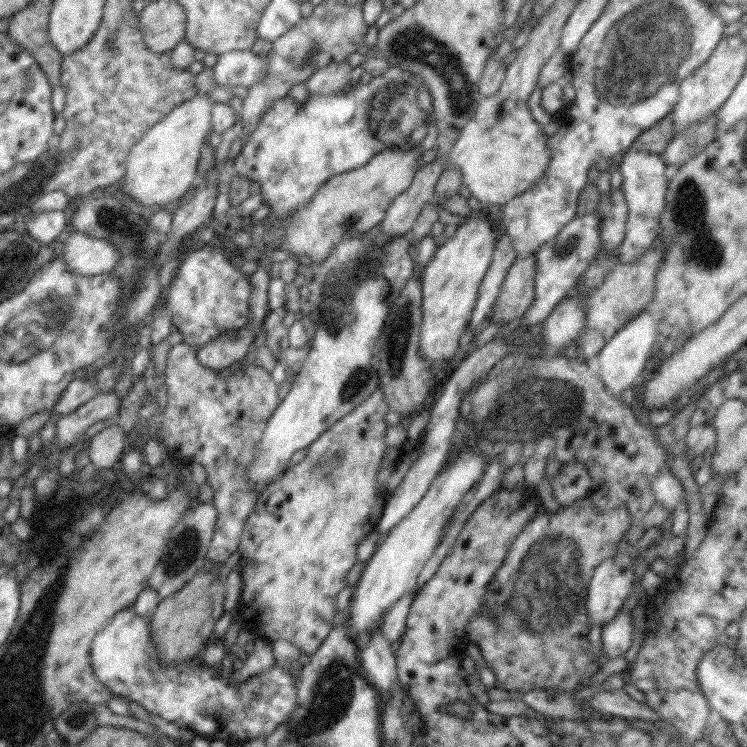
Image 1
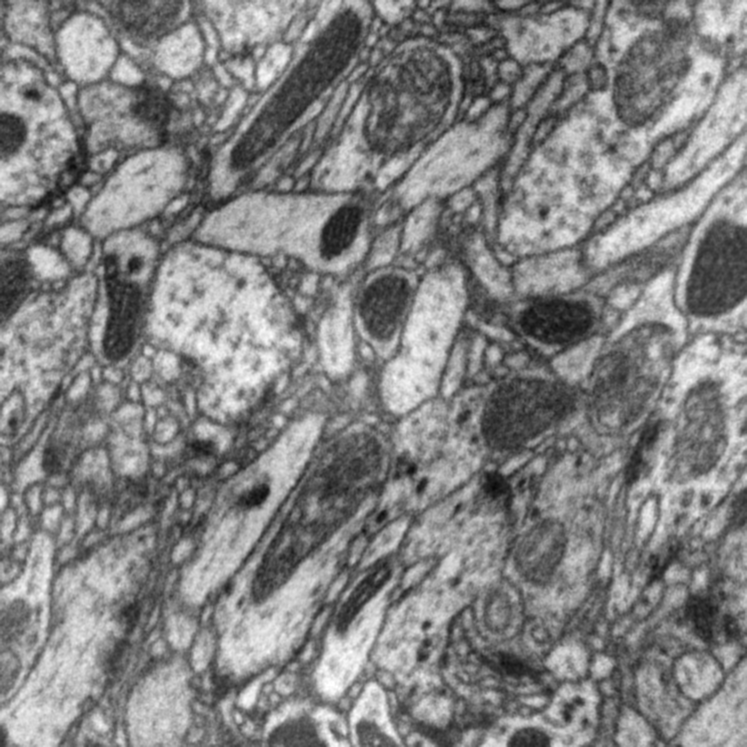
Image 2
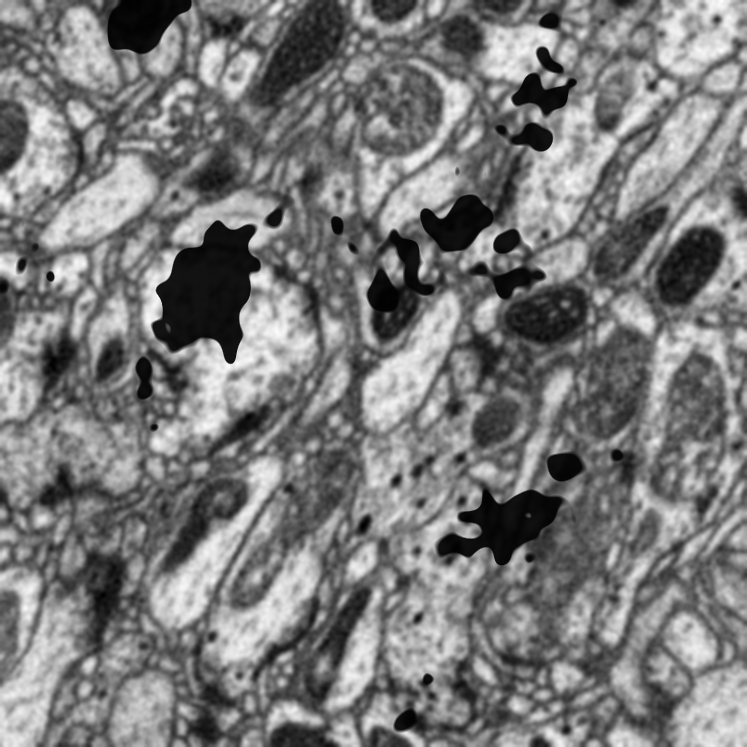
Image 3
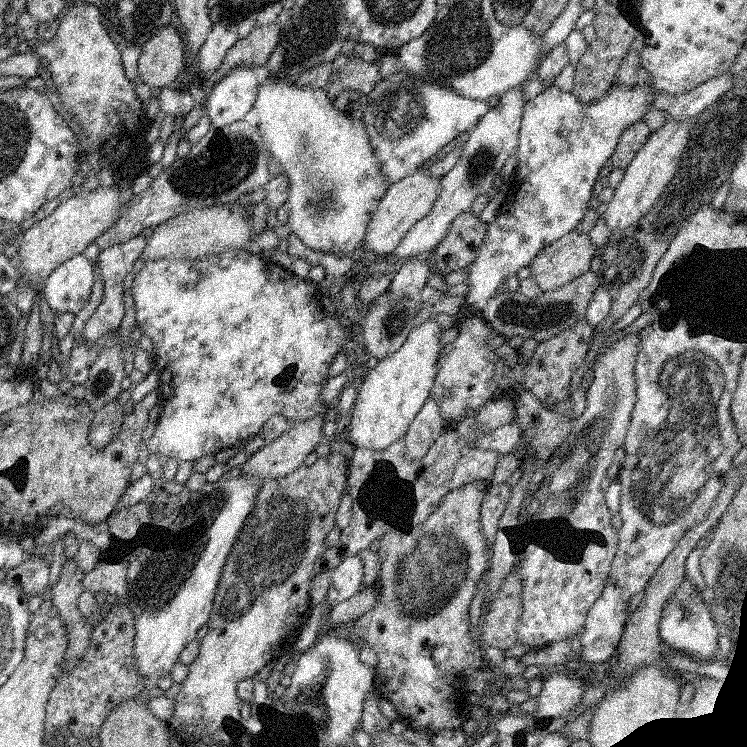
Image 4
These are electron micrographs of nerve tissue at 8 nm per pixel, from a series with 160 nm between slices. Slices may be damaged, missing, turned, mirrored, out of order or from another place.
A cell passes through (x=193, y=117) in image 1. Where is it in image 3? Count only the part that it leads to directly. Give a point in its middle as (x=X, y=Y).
(x=127, y=192)

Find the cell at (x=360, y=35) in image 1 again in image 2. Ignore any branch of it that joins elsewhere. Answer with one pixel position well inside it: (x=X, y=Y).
(x=331, y=48)

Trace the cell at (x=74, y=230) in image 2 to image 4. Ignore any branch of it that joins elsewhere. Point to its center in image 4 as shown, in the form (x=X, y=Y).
(x=68, y=290)

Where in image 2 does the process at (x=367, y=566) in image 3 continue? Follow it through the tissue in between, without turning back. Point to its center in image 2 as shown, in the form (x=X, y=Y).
(x=388, y=541)

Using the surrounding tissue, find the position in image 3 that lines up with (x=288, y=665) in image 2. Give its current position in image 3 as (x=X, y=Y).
(x=292, y=649)

